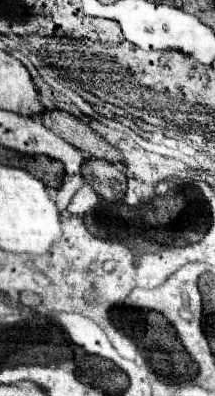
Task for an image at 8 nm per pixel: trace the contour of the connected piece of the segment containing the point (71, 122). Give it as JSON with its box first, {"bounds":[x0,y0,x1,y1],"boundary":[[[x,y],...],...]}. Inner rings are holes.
{"bounds":[41,109,121,163],"boundary":[[[59,109],[43,111],[41,121],[55,135],[65,139],[79,151],[85,151],[87,157],[99,157],[111,163],[121,161],[121,155],[113,145],[109,145],[101,135],[97,135],[85,121],[69,115],[67,111],[59,111]]]}

